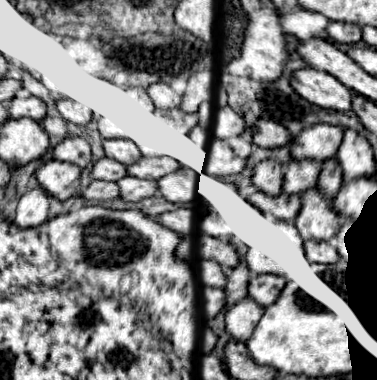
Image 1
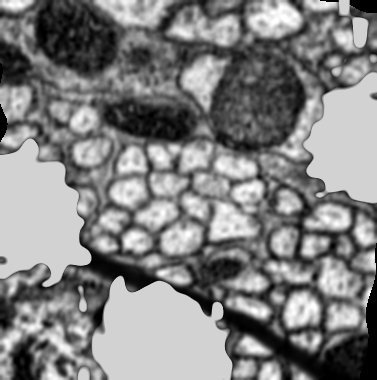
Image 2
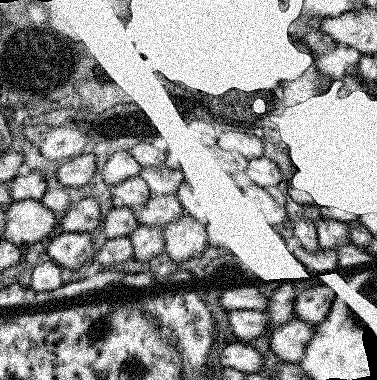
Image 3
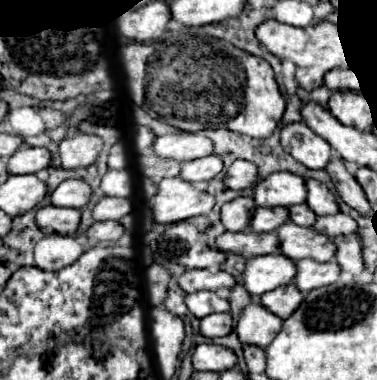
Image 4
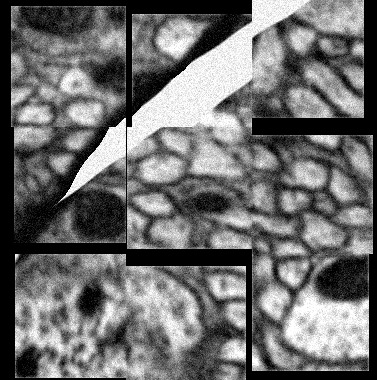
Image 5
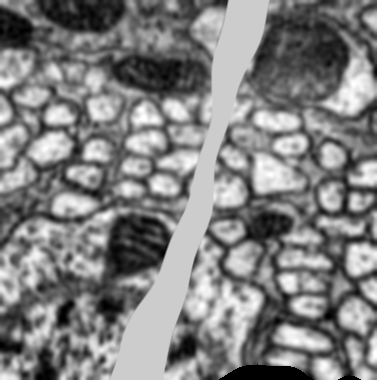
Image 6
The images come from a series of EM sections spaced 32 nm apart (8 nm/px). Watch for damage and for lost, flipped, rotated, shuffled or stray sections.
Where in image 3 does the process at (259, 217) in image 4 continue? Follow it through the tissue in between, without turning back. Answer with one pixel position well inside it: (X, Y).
(330, 234)

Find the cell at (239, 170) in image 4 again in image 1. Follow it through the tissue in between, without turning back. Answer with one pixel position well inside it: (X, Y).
(267, 134)

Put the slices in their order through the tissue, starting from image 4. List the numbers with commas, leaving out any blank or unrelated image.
4, 6, 2, 5, 1, 3

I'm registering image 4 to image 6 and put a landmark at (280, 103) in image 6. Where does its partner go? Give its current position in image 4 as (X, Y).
(187, 127)

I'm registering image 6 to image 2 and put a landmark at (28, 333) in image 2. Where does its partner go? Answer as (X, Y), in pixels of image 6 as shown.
(45, 331)

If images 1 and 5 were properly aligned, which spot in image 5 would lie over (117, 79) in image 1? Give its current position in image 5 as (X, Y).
(111, 101)

